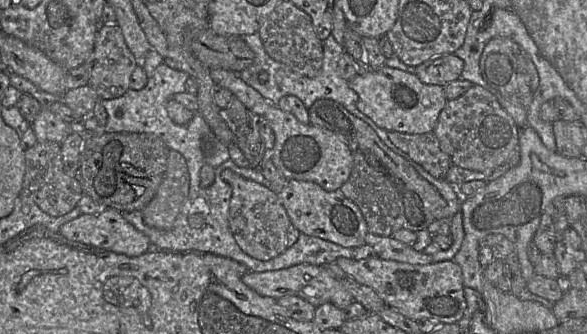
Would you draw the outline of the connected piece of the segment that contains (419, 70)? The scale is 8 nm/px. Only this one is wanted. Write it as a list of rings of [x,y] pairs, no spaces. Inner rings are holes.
[[[454,54],[438,55],[415,67],[415,75],[425,84],[445,87],[460,78],[464,62]]]

